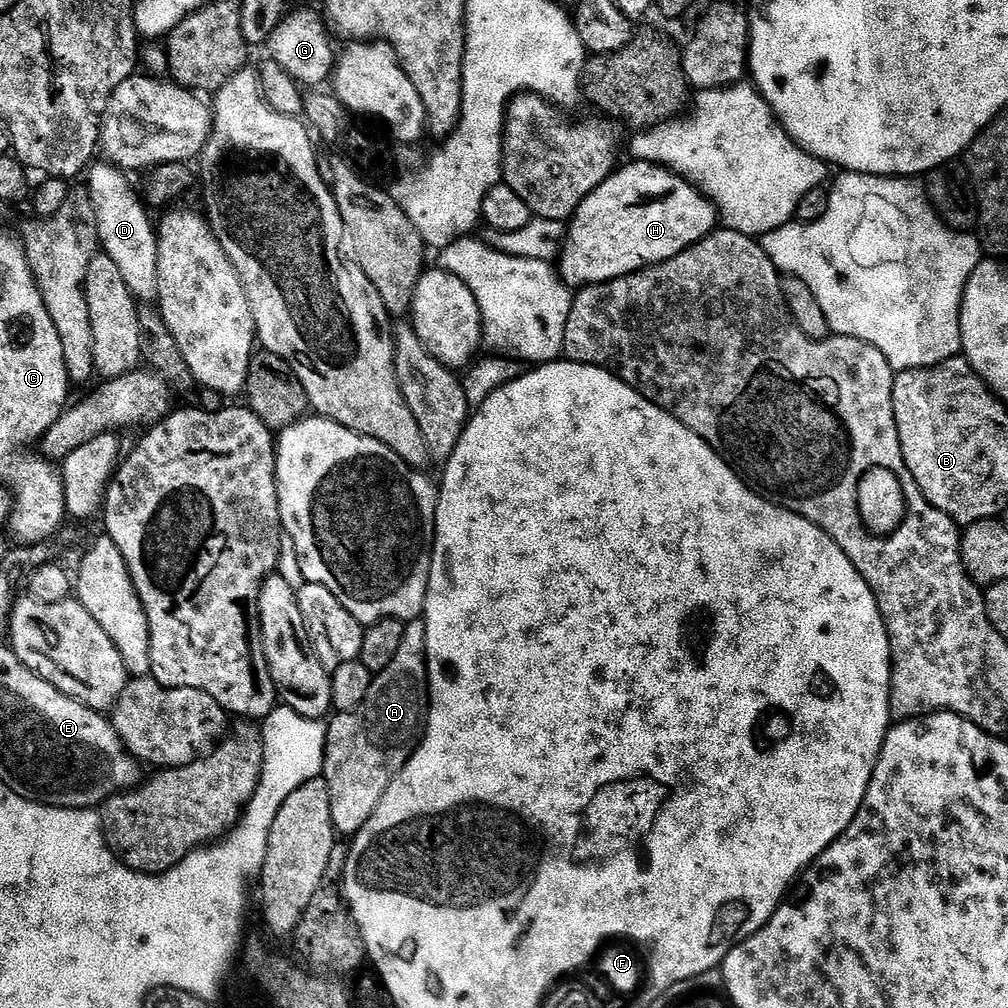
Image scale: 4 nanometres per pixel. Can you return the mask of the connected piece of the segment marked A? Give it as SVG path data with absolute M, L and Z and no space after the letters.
M405 638L390 666L386 666L386 670L373 679L372 690L363 704L352 712L333 715L328 724L322 778L328 783L330 814L341 837L363 833L366 822L374 814L378 802L382 802L390 782L404 769L422 735L428 707L428 666L421 648L419 639Z

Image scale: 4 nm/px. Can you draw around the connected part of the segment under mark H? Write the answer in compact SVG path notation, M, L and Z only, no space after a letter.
M631 163L617 167L570 218L564 249L558 252L558 275L573 290L666 262L717 227L716 207L689 180L658 164Z

